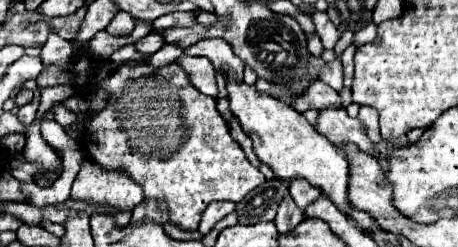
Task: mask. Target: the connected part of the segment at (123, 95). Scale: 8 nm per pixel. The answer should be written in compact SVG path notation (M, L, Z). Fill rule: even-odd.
M80 54L70 62L66 68L50 64L46 66L38 78L38 90L70 84L80 90L104 90L108 92L106 106L100 112L92 112L86 118L86 140L84 148L88 156L104 170L110 172L126 172L142 190L146 200L160 200L166 202L170 222L182 230L198 230L198 222L202 218L204 208L214 200L230 200L240 202L248 192L260 186L266 178L264 174L250 164L244 150L232 140L230 130L216 110L216 98L206 96L194 88L186 70L172 62L162 68L154 68L146 62L136 66L122 64L108 76L98 74L98 62L92 60L88 54Z

